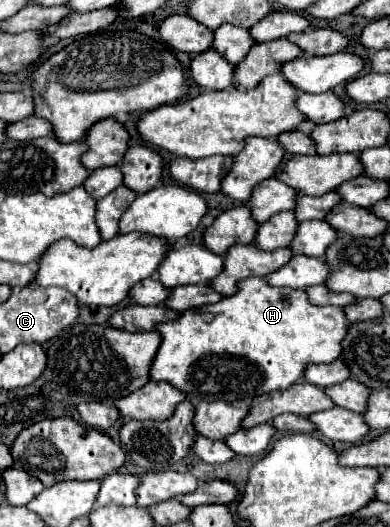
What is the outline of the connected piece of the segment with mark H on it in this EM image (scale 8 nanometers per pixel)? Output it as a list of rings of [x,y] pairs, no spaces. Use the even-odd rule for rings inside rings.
[[[254,277],[240,283],[240,291],[224,297],[220,303],[188,309],[178,313],[174,321],[156,325],[162,343],[150,367],[152,381],[168,381],[172,387],[184,391],[190,401],[252,401],[256,395],[270,391],[284,391],[302,377],[308,363],[330,363],[340,355],[340,341],[346,335],[346,319],[342,307],[310,305],[302,289],[270,287],[266,279]]]

